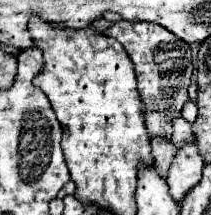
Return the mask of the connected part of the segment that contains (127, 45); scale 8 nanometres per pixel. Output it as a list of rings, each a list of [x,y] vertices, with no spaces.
[[[118,21],[102,31],[108,37],[120,41],[130,61],[134,63],[138,93],[144,103],[144,123],[150,137],[172,139],[172,123],[180,117],[184,103],[188,101],[188,85],[192,83],[192,51],[190,45],[182,39],[174,37],[170,31],[160,27],[158,23],[130,23]]]

